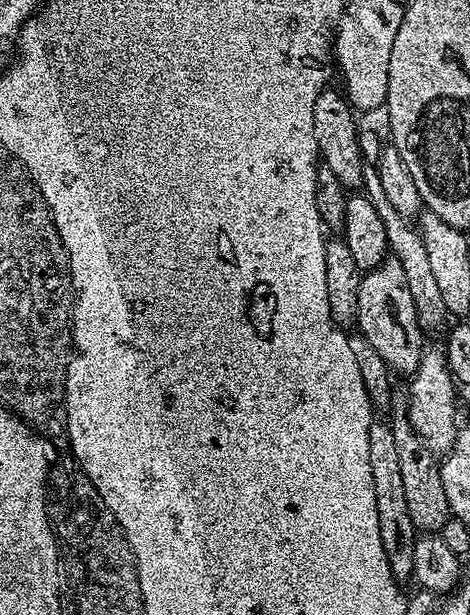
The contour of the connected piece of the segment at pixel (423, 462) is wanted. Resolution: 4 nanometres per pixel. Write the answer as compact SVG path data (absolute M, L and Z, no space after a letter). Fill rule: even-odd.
M393 391L390 405L390 423L394 430L394 442L398 446L398 458L406 494L406 506L410 509L410 522L414 522L417 533L438 534L452 516L450 502L446 502L446 490L442 490L442 478L437 457L412 431L408 421L408 392Z

